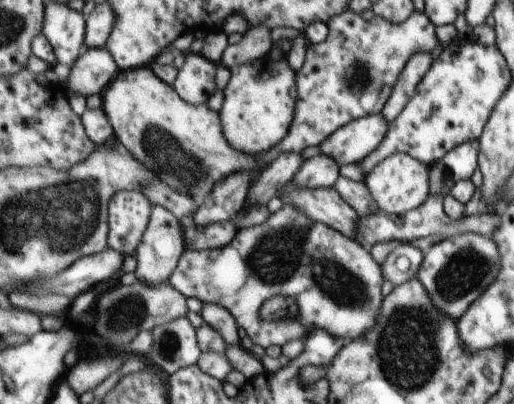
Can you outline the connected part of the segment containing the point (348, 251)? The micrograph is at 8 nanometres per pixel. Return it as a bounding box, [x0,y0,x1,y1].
[171,204,382,348]

